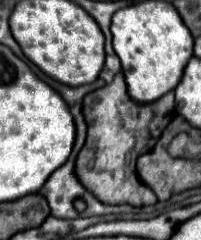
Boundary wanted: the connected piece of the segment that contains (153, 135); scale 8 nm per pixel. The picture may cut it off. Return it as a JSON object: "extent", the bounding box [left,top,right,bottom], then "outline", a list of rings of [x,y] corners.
{"extent":[74,73,174,207],"outline":[[[118,73],[112,83],[84,97],[82,113],[88,125],[88,137],[76,157],[74,169],[76,169],[78,181],[90,193],[94,193],[96,199],[108,205],[122,205],[122,203],[128,203],[134,207],[154,205],[156,203],[154,191],[148,185],[144,185],[136,175],[136,159],[148,153],[156,145],[164,127],[172,121],[174,93],[170,91],[154,103],[146,103],[146,105],[134,103],[126,95],[124,75]]]}

